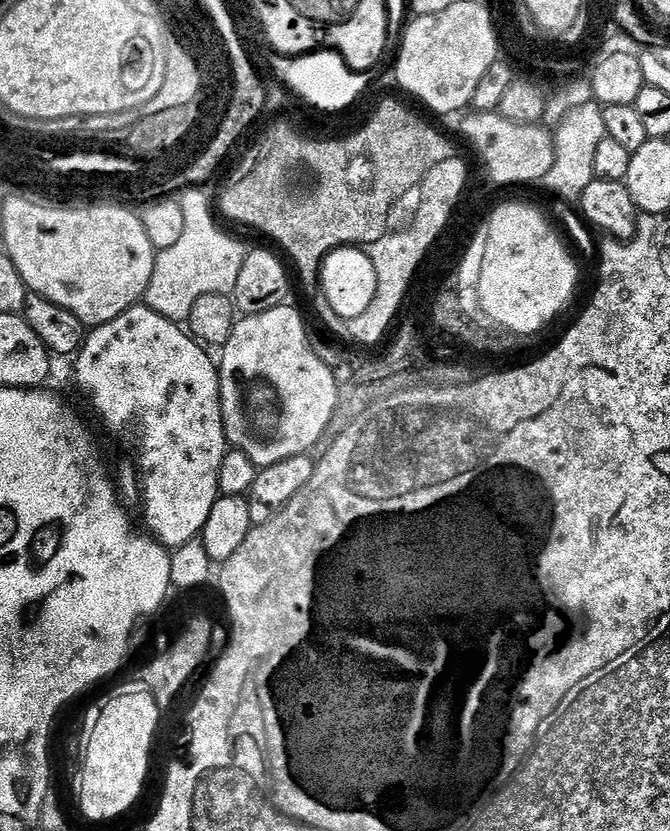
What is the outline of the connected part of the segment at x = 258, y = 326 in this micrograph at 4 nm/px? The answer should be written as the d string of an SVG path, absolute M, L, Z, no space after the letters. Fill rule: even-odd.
M282 303L274 310L237 319L229 340L222 347L221 356L218 356L224 436L229 445L246 454L257 469L272 466L282 458L311 453L318 438L322 438L322 430L330 426L338 399L332 370L311 349L308 341L310 329L304 325L299 310L288 307L287 303Z

